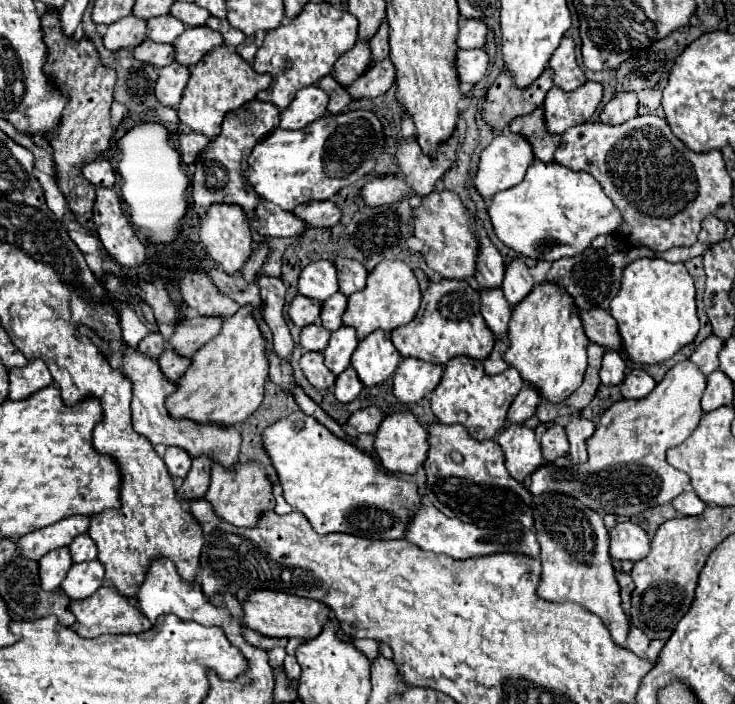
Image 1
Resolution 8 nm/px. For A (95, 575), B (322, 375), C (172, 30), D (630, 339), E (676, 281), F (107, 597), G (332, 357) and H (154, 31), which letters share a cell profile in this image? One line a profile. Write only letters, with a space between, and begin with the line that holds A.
A
B
C H
D E
F
G

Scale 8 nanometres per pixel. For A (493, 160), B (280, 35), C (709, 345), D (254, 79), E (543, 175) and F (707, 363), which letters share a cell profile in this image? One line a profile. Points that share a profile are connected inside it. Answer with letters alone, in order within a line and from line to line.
A
B
C F
D
E

